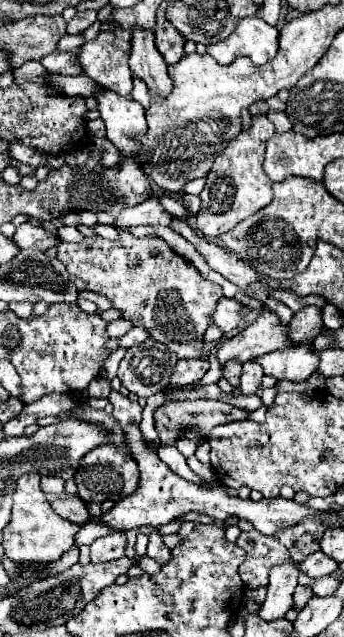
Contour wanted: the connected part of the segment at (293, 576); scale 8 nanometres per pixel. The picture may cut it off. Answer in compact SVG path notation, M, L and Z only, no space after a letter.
M280 565L272 569L270 583L268 583L268 595L264 603L260 605L260 611L256 615L264 621L276 621L286 615L292 607L292 593L298 585L298 565Z

